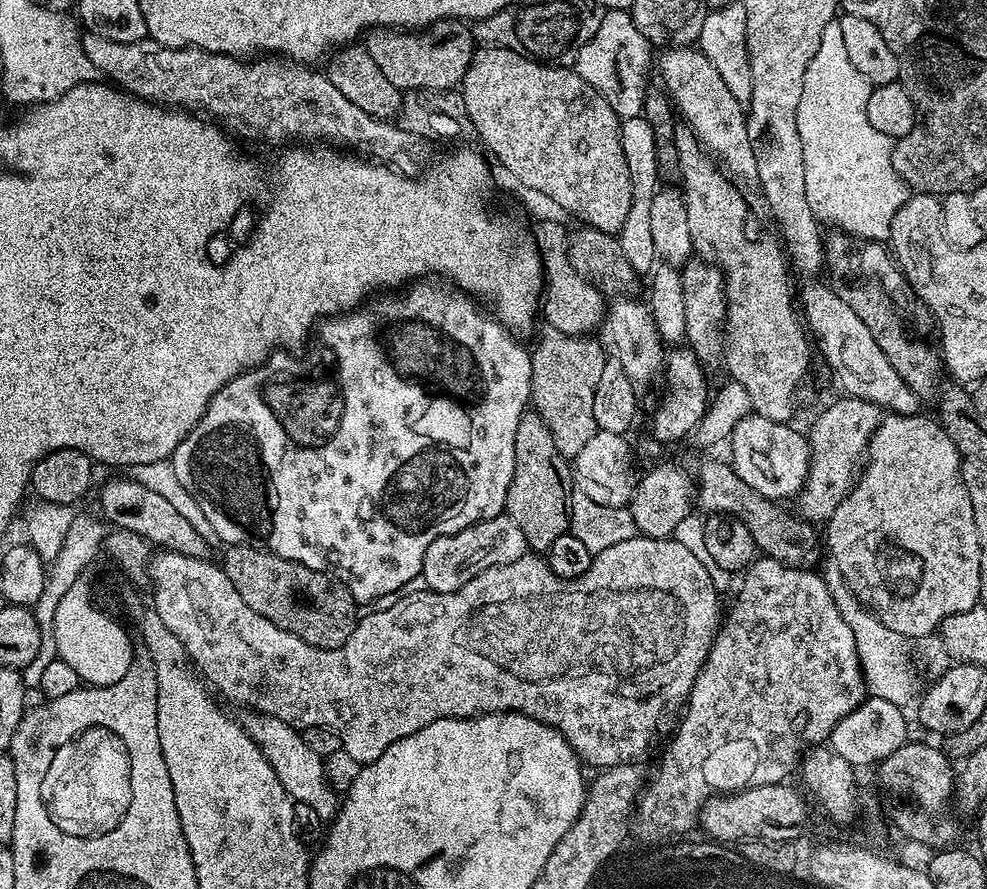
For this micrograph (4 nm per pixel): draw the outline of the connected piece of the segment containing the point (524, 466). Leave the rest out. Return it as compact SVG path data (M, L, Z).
M525 410L518 422L518 434L514 434L514 474L510 478L504 512L517 524L518 530L522 530L522 538L526 538L533 553L547 553L556 539L569 531L570 489L573 484L573 469L569 461L558 454L550 426L542 422L535 410Z

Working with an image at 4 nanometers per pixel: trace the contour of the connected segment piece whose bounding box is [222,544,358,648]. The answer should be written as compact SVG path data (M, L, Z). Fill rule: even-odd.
M233 544L223 549L222 567L226 578L234 582L234 590L250 610L258 610L262 618L274 622L282 630L302 638L310 646L340 648L350 638L358 619L358 601L338 578L328 572L310 570L298 562L278 558L249 544Z

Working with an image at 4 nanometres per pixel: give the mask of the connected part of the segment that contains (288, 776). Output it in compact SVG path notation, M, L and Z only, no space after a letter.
M248 710L243 715L244 733L254 741L258 750L262 750L266 762L274 766L274 774L278 774L278 782L282 782L282 786L293 801L310 806L310 810L318 814L320 821L331 821L338 811L338 793L328 780L325 757L314 754L314 750L310 750L310 746L302 742L301 729L291 728L286 722L261 712Z

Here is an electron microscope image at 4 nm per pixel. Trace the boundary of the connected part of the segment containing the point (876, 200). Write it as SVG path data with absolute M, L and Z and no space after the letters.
M834 19L822 30L822 42L810 66L806 66L806 82L802 82L802 102L798 102L798 138L802 138L802 162L806 166L806 199L821 225L832 223L833 229L858 236L862 240L887 241L892 234L894 214L910 195L908 183L892 165L893 137L878 134L866 118L866 102L870 102L873 85L854 70L842 39L842 26Z

